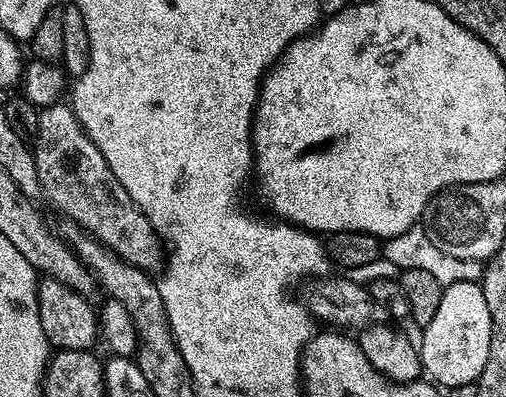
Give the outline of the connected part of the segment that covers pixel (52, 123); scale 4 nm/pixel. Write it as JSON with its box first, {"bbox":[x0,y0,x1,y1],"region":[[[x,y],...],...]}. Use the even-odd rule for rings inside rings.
{"bbox":[33,101,161,269],"region":[[[56,101],[40,110],[37,133],[33,140],[33,154],[42,194],[44,196],[47,194],[48,201],[61,214],[67,215],[63,217],[83,228],[88,235],[92,235],[94,239],[104,243],[113,254],[121,257],[127,263],[133,264],[134,267],[152,269],[151,267],[157,266],[156,268],[158,268],[160,266],[161,240],[155,230],[151,228],[151,222],[147,220],[145,213],[141,213],[141,209],[129,197],[129,193],[125,193],[121,181],[117,181],[117,177],[113,177],[113,169],[109,169],[105,157],[101,157],[101,149],[97,149],[97,145],[93,145],[93,141],[77,121],[75,112],[66,102]]]}

